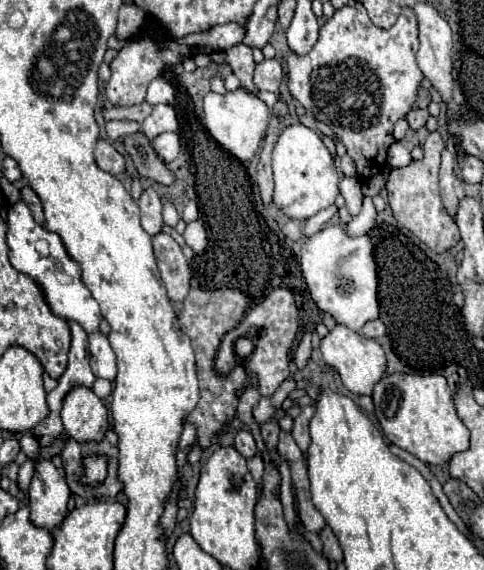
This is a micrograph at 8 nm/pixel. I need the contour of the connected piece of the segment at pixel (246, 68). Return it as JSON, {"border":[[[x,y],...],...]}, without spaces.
{"border":[[[236,44],[234,48],[228,48],[224,52],[224,60],[232,66],[232,72],[240,78],[242,86],[248,92],[258,92],[254,82],[252,82],[252,72],[254,72],[254,60],[252,60],[252,48],[244,44]]]}

